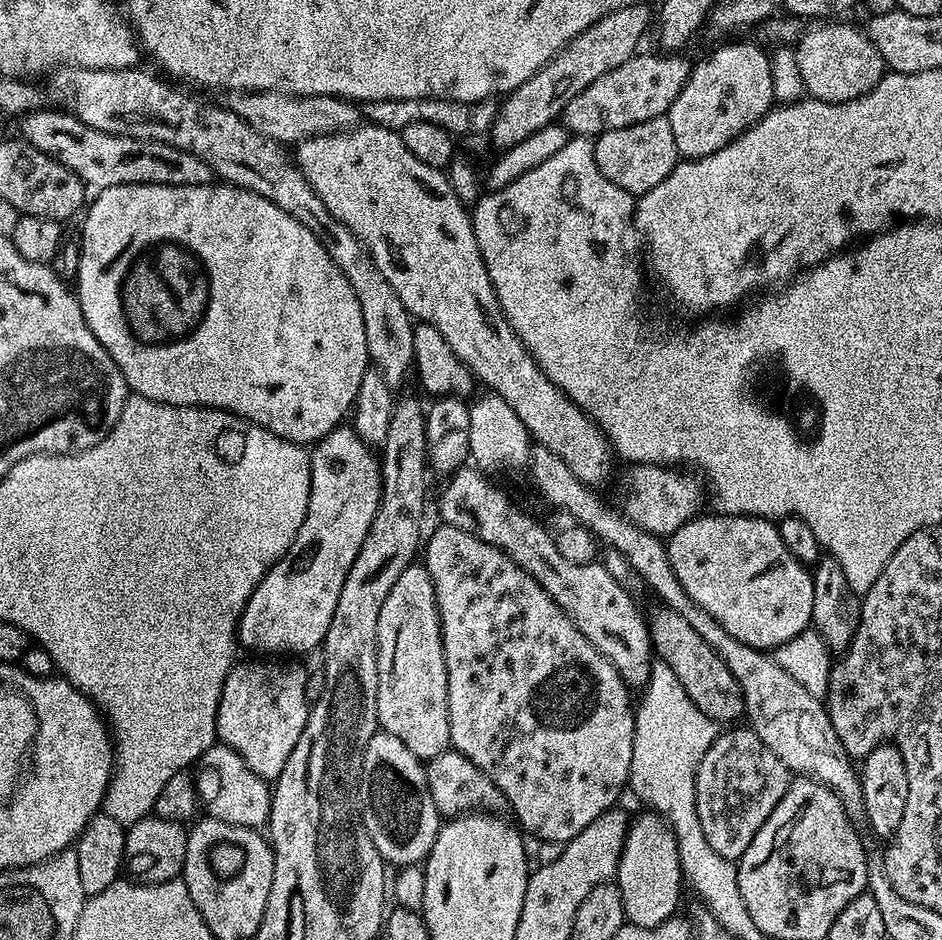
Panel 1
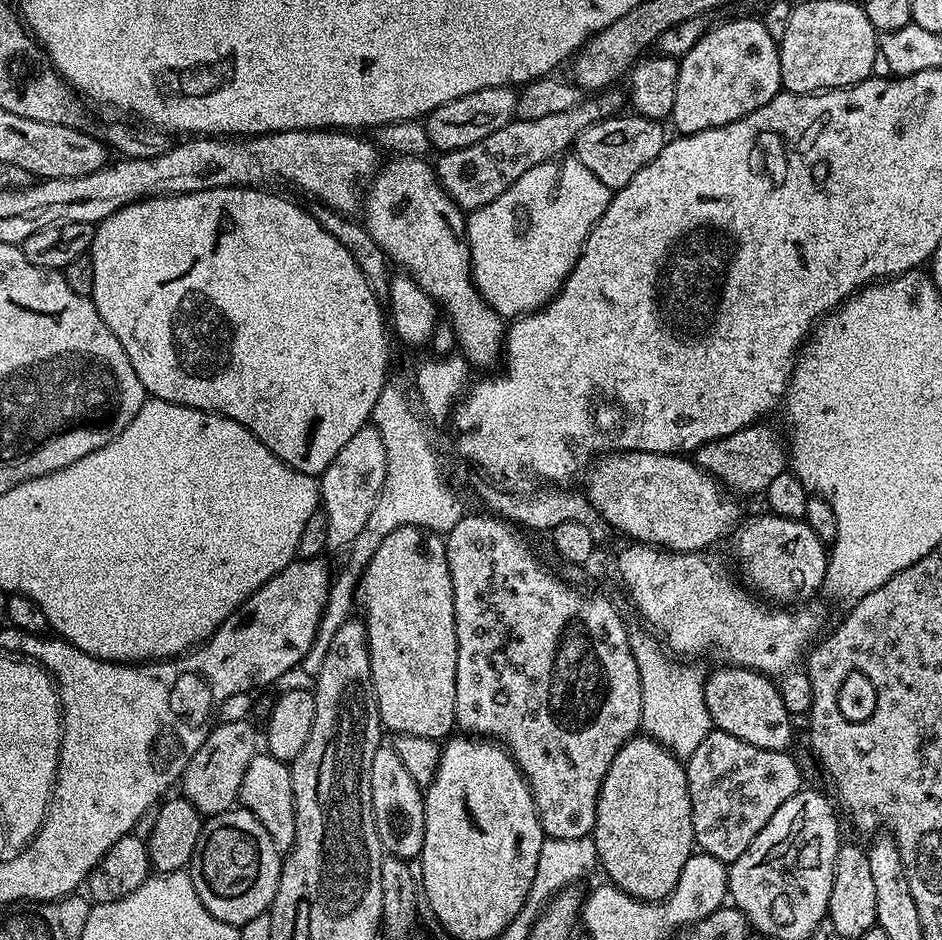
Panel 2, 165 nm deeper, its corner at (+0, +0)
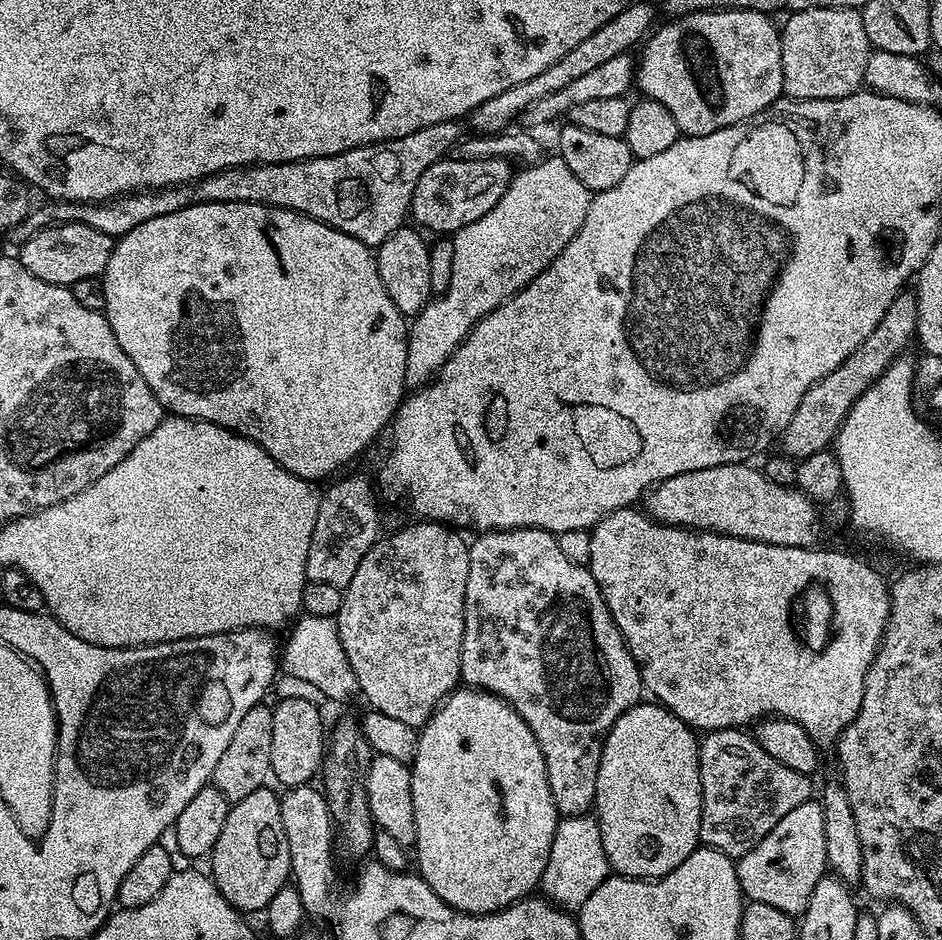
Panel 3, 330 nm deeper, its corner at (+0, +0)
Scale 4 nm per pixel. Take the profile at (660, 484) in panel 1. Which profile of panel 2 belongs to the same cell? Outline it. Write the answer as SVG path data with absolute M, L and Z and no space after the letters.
M757 422L730 434L721 440L711 440L703 444L694 453L695 463L705 472L715 476L727 491L737 497L759 497L778 478L778 474L786 471L790 464L790 452L786 447L786 440L779 436L768 422Z

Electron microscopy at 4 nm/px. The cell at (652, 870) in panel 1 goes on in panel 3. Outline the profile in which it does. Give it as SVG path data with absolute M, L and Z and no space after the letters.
M637 702L630 710L623 712L604 738L604 749L600 751L600 769L596 779L594 819L600 825L602 850L606 850L608 867L615 875L630 876L637 880L656 880L659 876L670 874L670 870L674 870L674 866L682 866L682 862L686 862L686 858L690 858L692 851L701 843L700 811L702 810L702 786L700 785L700 740L693 729L679 720L663 704L659 702L644 703Z

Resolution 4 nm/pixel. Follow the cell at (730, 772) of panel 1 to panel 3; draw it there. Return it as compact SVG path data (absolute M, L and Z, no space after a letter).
M723 728L700 740L700 839L709 848L739 858L748 853L794 806L813 799L807 775L792 770L772 758L747 731Z

